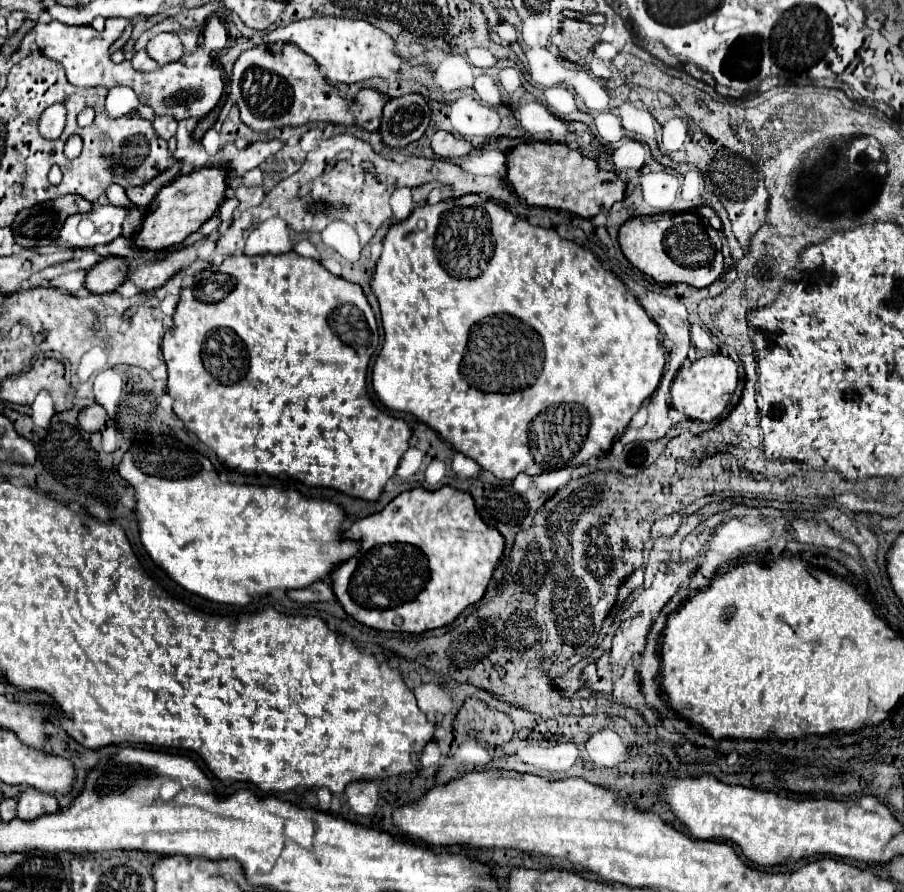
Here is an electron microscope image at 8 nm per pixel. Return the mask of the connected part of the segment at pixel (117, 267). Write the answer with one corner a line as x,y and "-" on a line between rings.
106,256
94,264
86,276
86,288
92,294
114,292
128,278
128,264
120,256

